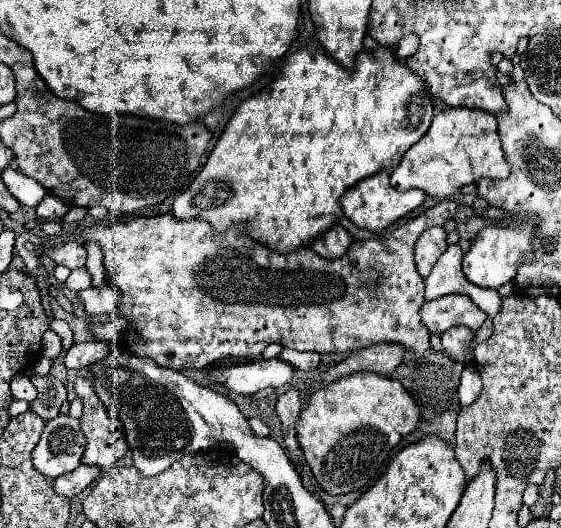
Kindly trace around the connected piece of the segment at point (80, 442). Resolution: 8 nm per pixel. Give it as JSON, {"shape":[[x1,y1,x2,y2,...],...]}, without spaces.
{"shape":[[58,415,46,423,46,429,32,451,34,467,46,477,60,477,80,465,86,447,86,437,80,429,80,419]]}

